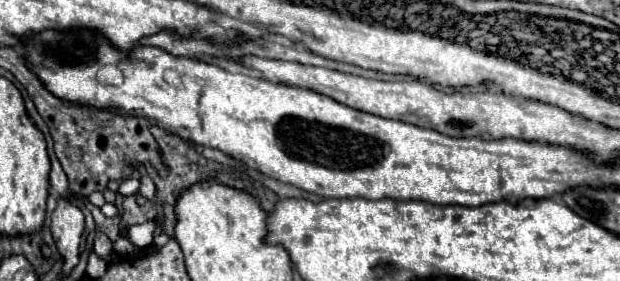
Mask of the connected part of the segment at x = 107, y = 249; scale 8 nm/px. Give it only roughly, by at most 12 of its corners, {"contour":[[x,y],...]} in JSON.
{"contour":[[103,232],[95,234],[95,250],[101,258],[113,252],[111,242]]}

